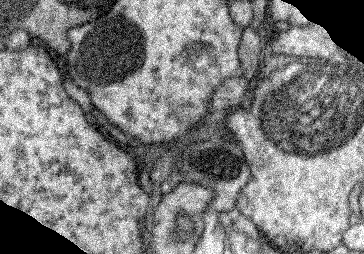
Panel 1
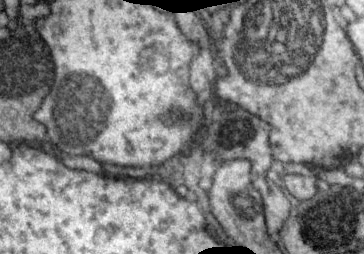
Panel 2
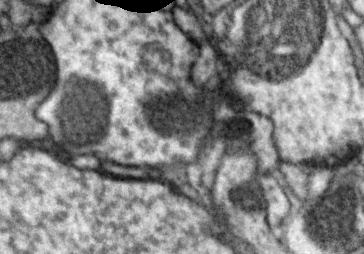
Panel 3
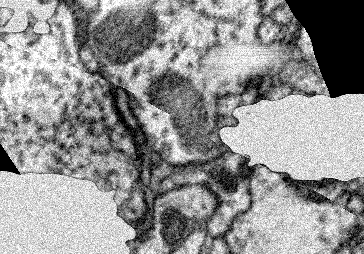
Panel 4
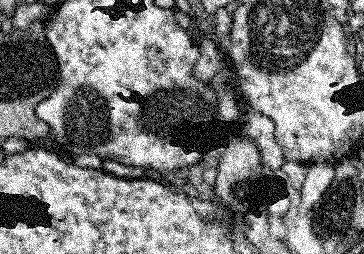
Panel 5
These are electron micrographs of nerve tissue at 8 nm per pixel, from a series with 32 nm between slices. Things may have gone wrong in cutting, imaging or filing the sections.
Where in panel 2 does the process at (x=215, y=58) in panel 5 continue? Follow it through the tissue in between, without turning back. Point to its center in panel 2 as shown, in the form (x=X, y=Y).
(x=201, y=71)

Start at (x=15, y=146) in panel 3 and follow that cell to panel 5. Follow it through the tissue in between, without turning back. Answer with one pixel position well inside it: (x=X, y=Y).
(x=15, y=145)

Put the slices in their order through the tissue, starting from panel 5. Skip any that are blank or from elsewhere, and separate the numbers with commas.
5, 4, 3, 2, 1

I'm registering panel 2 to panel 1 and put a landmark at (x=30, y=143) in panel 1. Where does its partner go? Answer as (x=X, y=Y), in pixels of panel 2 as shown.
(x=69, y=230)

